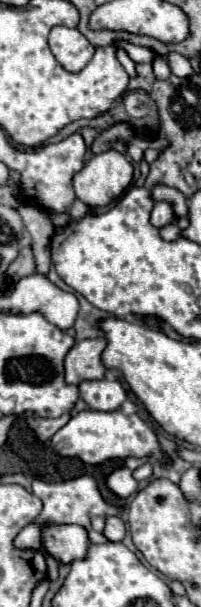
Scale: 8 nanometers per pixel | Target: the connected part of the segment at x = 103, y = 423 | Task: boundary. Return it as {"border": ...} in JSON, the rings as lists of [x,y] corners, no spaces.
{"border":[[[82,410],[74,414],[52,438],[50,446],[52,452],[60,456],[76,456],[84,464],[102,464],[110,458],[128,458],[128,456],[150,456],[154,460],[164,460],[156,434],[148,428],[138,414],[126,416],[120,410],[114,412],[96,412],[96,410]]]}

